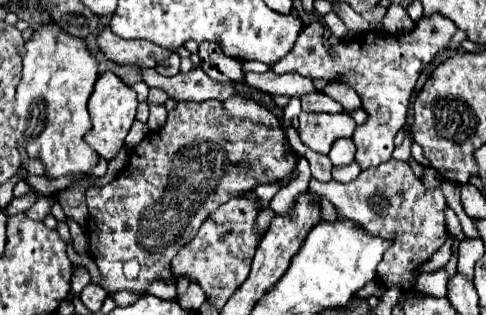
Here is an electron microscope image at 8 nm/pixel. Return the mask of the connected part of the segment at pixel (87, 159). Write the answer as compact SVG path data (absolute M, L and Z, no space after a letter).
M54 22L40 24L38 28L34 28L32 38L26 42L22 78L16 88L16 112L20 120L16 134L18 142L24 144L28 156L44 162L50 178L86 174L90 168L98 164L96 150L92 150L84 140L84 134L90 130L90 114L86 102L92 94L96 78L98 78L98 60L94 58L92 50L86 46L84 40L70 36Z

